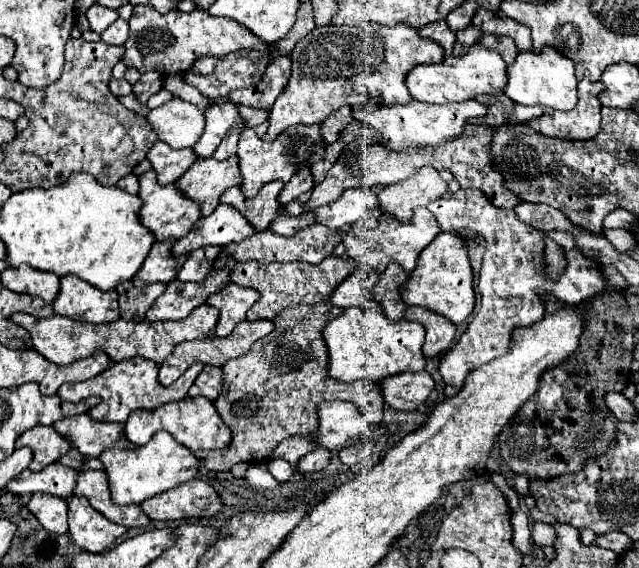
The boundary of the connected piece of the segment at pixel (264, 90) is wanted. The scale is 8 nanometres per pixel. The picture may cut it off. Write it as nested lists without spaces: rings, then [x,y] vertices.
[[[279,54],[267,64],[265,74],[255,86],[232,91],[228,97],[235,104],[271,110],[275,98],[283,92],[283,86],[287,84],[289,76],[291,76],[291,58],[287,54]]]

